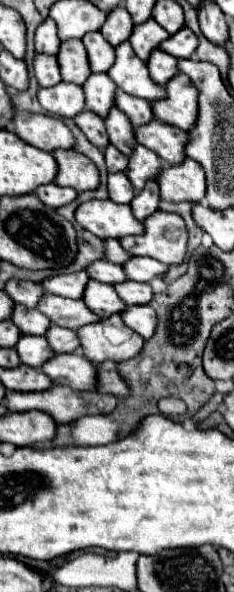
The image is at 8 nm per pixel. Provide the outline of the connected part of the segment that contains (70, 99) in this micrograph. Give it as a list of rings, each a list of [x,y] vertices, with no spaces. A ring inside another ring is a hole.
[[[66,82],[52,88],[40,88],[38,100],[46,112],[60,118],[74,118],[84,110],[84,90]]]

